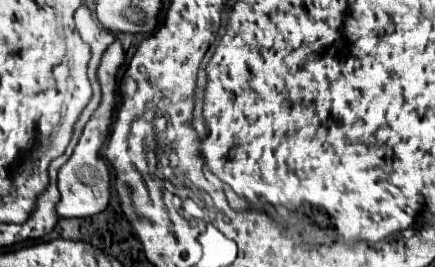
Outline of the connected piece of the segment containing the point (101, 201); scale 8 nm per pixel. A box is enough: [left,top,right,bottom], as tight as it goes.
[57,42,125,218]

